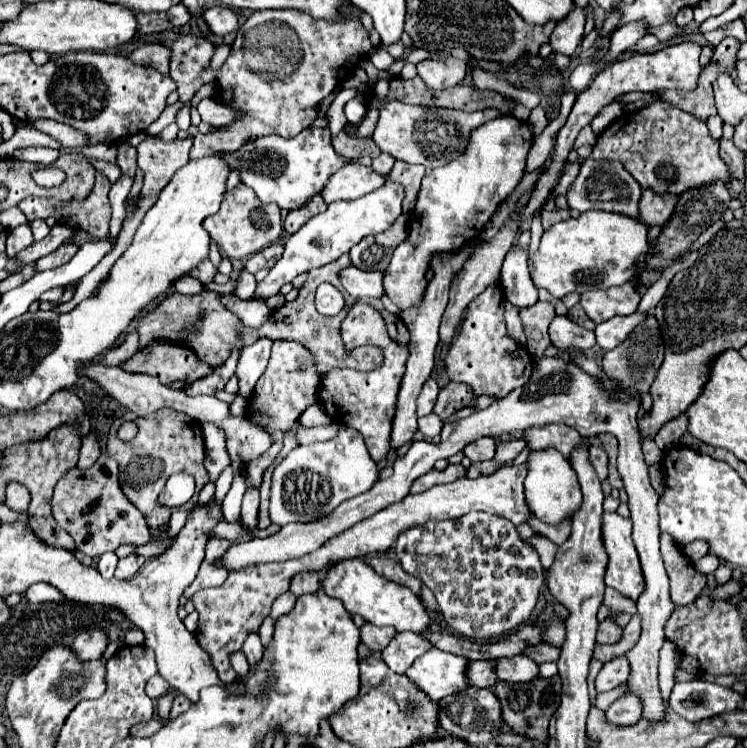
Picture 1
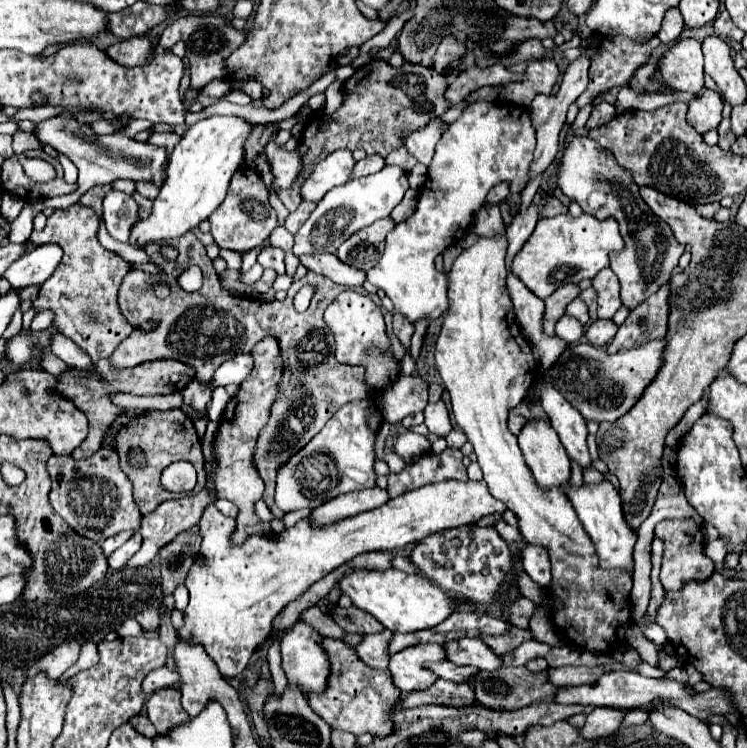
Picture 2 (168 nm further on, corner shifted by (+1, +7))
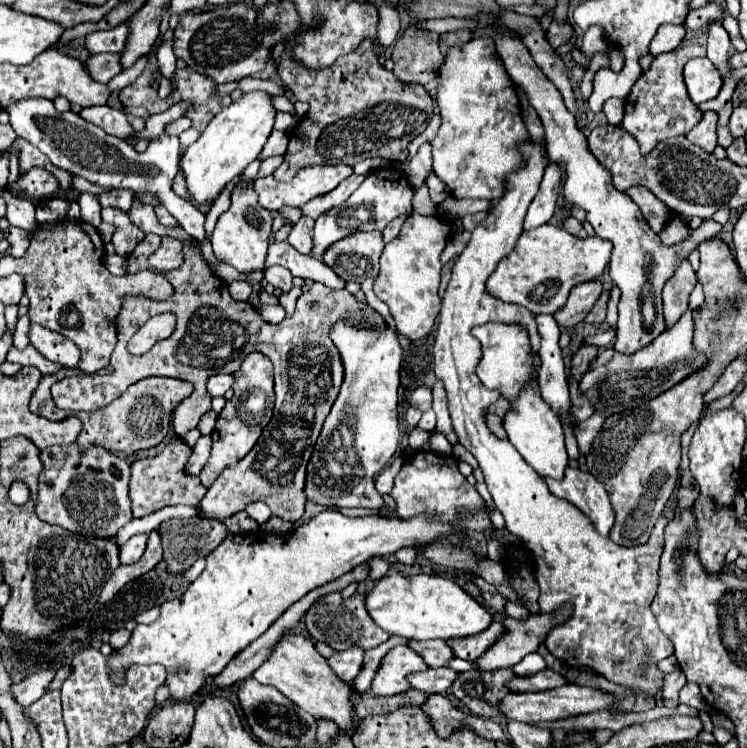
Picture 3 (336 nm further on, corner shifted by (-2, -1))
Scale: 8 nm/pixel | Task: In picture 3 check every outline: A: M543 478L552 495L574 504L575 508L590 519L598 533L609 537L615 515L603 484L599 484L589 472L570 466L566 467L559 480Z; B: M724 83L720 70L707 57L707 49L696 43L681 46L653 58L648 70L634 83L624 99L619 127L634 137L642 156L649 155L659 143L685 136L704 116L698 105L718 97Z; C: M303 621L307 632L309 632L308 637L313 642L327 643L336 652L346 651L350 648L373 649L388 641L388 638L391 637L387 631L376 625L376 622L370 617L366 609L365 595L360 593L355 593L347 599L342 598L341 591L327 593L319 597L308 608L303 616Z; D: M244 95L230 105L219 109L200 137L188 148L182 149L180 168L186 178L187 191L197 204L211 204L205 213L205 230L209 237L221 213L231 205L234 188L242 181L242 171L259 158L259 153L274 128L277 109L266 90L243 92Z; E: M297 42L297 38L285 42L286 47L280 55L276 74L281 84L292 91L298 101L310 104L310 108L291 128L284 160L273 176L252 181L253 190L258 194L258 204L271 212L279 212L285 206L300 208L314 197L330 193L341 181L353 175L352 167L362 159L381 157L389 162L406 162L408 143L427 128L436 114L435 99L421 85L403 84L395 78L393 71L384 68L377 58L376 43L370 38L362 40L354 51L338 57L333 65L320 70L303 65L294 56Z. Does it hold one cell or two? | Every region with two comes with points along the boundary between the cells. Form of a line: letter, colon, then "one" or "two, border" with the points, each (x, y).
A: one
B: two, border (706, 56), (695, 56), (682, 70), (686, 91), (689, 94), (689, 98), (697, 106)
C: one
D: two, border (240, 175), (234, 176), (221, 189), (211, 204)
E: two, border (351, 167), (346, 164), (309, 164), (300, 168), (287, 181), (272, 176)

